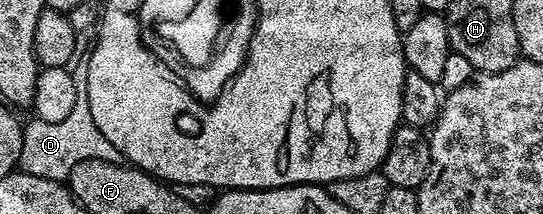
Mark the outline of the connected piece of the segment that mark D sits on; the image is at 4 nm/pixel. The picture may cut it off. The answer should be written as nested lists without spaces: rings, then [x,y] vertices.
[[[78,42],[75,46],[74,57],[68,65],[73,82],[76,84],[76,104],[70,111],[68,118],[60,122],[48,122],[39,118],[32,119],[31,124],[23,127],[24,150],[20,150],[20,162],[18,168],[23,172],[32,174],[36,178],[48,178],[59,182],[69,181],[72,170],[80,166],[85,160],[103,160],[113,164],[123,163],[120,150],[100,134],[100,126],[92,118],[92,110],[88,102],[88,70],[90,69],[89,43]]]

